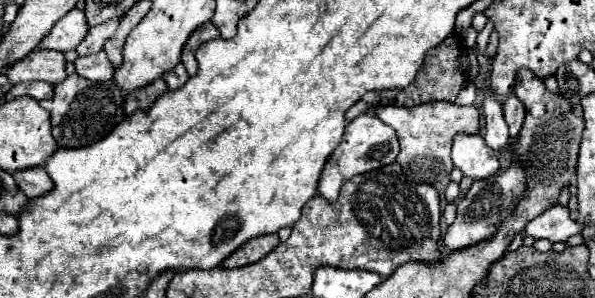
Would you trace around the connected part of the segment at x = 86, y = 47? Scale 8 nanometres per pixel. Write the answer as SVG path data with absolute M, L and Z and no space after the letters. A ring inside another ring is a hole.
M120 16L114 18L114 22L104 22L102 26L94 26L94 28L90 28L88 34L86 34L86 38L84 38L84 40L80 42L80 46L76 48L78 56L88 56L88 54L100 52L102 46L104 46L104 42L106 42L108 38L114 36L118 22L120 22Z

